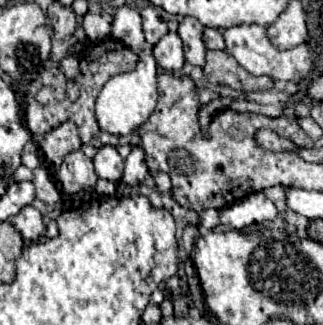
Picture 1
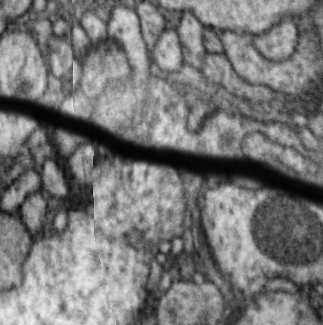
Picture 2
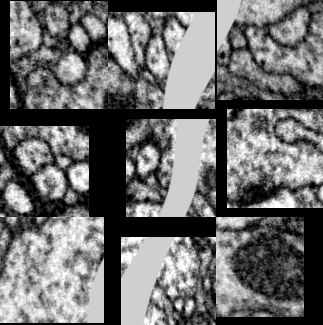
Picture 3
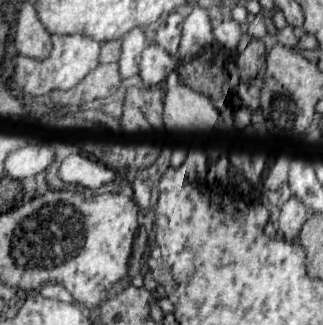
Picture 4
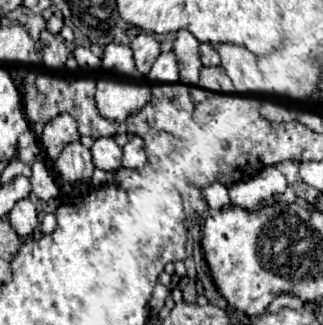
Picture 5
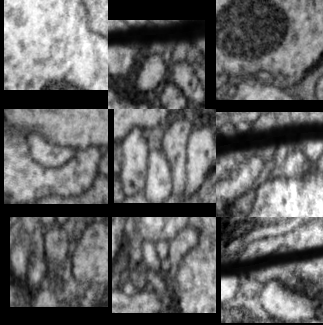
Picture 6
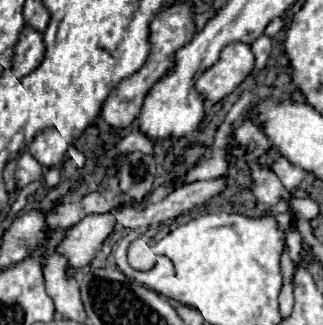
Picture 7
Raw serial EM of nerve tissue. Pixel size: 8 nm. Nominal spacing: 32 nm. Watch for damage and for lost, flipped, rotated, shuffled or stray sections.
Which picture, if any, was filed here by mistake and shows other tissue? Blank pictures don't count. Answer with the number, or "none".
7

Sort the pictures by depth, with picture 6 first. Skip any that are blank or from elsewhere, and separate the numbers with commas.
6, 3, 2, 5, 1, 4

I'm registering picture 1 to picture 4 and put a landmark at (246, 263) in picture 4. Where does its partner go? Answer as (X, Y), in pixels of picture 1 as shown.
(74, 262)

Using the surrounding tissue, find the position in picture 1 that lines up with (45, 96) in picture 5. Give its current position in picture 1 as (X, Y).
(48, 108)

